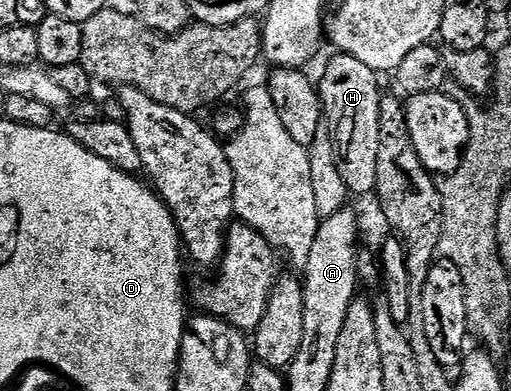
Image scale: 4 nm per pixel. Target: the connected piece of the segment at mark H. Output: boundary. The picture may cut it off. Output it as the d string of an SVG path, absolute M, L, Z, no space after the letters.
M341 52L326 66L322 83L317 83L317 92L322 99L322 113L333 118L335 148L341 176L349 193L354 196L373 195L378 184L378 157L382 130L382 90L378 87L379 75L368 64L356 60L356 56Z

